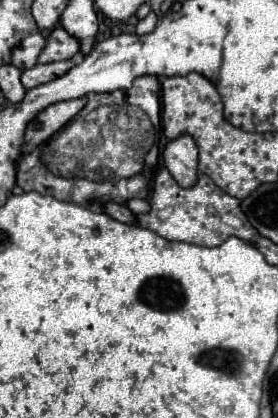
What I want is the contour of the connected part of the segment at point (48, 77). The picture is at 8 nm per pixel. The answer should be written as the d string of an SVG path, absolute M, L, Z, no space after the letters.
M63 60L63 62L51 62L51 64L37 64L29 70L25 70L21 74L21 82L27 90L35 88L35 86L41 86L41 84L47 84L59 76L63 76L65 72L69 72L71 68L75 66L73 60Z

